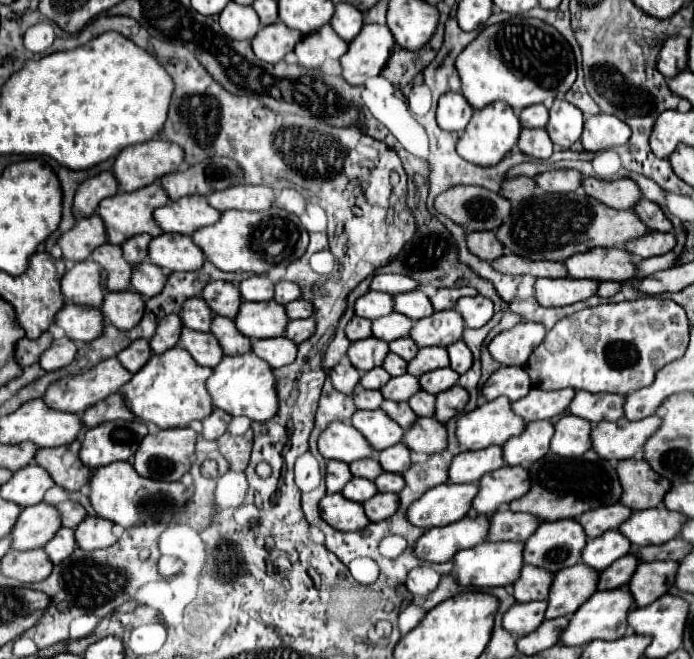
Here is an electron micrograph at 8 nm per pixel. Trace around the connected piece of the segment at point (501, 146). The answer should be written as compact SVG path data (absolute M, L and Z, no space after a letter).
M497 101L473 113L473 121L469 121L469 129L465 129L465 135L457 143L457 153L469 163L491 167L497 165L513 149L513 145L519 139L519 133L521 133L521 125L515 111L509 105Z

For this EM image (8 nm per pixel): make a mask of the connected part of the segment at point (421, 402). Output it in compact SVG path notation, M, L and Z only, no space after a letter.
M423 389L417 391L409 401L409 407L415 411L417 417L431 417L433 409L435 409L435 395L425 393Z

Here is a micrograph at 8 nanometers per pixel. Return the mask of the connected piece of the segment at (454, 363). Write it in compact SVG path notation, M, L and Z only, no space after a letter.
M455 341L453 345L447 347L447 351L449 351L451 367L453 367L459 375L463 375L463 373L471 367L471 363L473 363L473 355L471 355L469 347L467 347L463 341Z

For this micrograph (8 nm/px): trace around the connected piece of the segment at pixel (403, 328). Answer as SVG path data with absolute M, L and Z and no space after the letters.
M389 313L385 317L379 317L375 321L371 321L371 327L373 327L373 337L377 339L383 339L383 341L393 341L393 339L399 339L399 337L405 337L411 329L413 321L401 313Z

